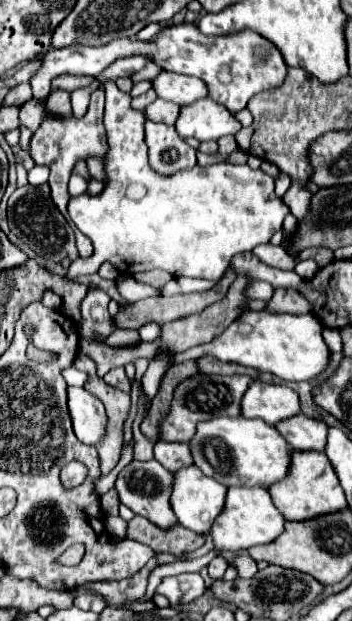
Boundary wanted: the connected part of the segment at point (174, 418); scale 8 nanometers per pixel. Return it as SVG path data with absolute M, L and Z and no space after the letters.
M198 373L196 377L190 377L188 381L182 381L176 387L176 397L172 401L170 415L164 419L164 425L160 425L160 437L164 441L176 441L176 443L188 443L192 441L196 433L196 425L200 421L210 421L214 417L240 417L240 403L250 387L250 377L246 375L232 375L232 377L222 377L222 375L204 375Z

